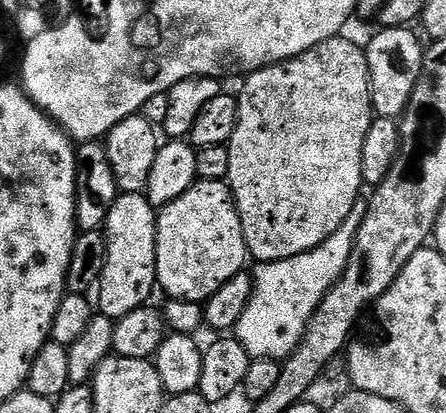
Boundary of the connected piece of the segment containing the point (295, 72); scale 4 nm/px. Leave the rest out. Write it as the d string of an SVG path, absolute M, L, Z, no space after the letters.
M347 36L329 38L320 44L313 46L308 52L300 56L290 58L286 62L277 62L275 66L266 66L263 70L255 70L245 75L246 83L242 91L237 91L238 99L238 123L229 140L230 155L228 156L228 172L226 178L234 202L238 206L238 214L242 218L244 228L244 240L251 259L255 263L279 262L288 260L292 256L300 256L312 248L316 248L328 236L332 236L344 224L344 220L352 212L354 206L359 205L358 193L364 190L362 181L362 153L364 152L364 140L368 136L368 128L376 115L370 104L370 69L366 59L365 49L357 46Z

